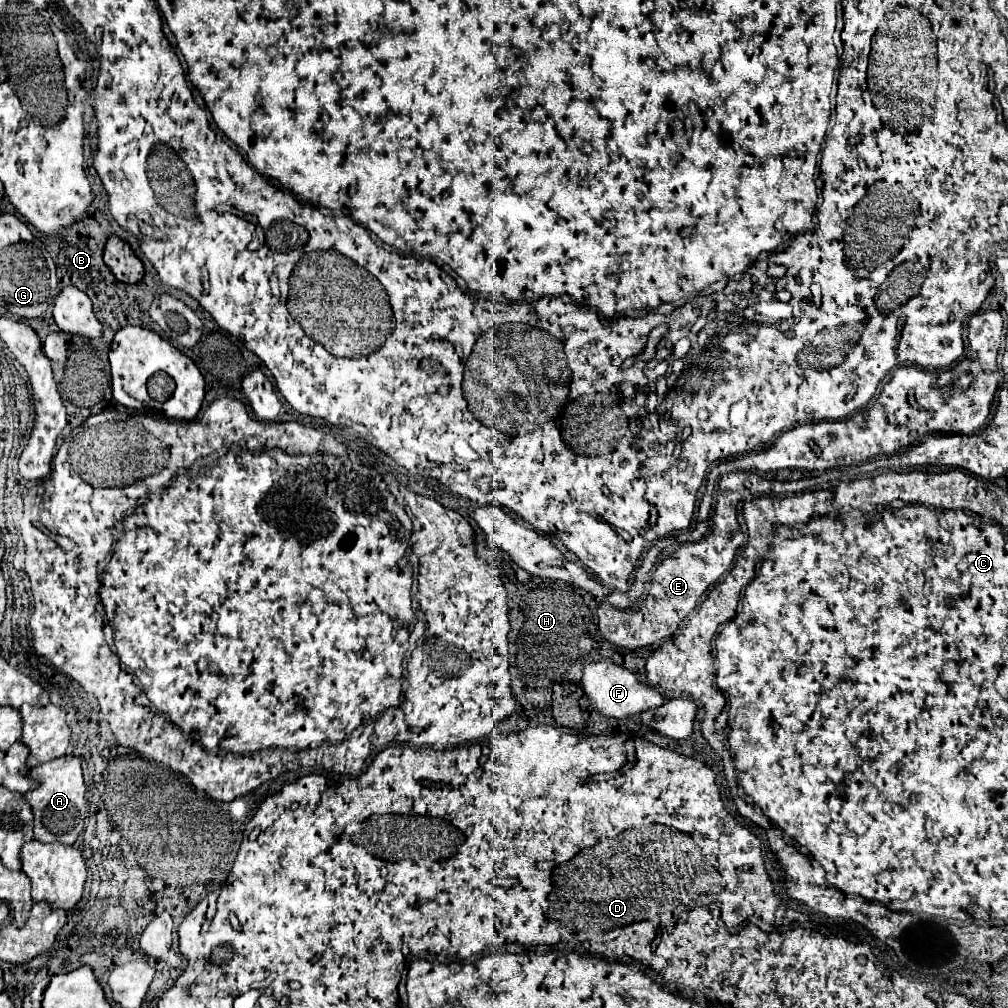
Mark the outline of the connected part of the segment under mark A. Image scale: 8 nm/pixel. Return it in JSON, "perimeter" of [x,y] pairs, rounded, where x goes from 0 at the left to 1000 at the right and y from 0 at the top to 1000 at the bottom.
{"perimeter":[[[62,750],[52,756],[40,758],[30,764],[30,770],[40,776],[38,782],[24,788],[26,796],[34,806],[34,829],[38,835],[62,835],[73,837],[79,827],[79,819],[73,819],[77,812],[85,810],[85,794],[83,794],[83,774],[81,774],[81,760],[79,752],[75,750]]]}

